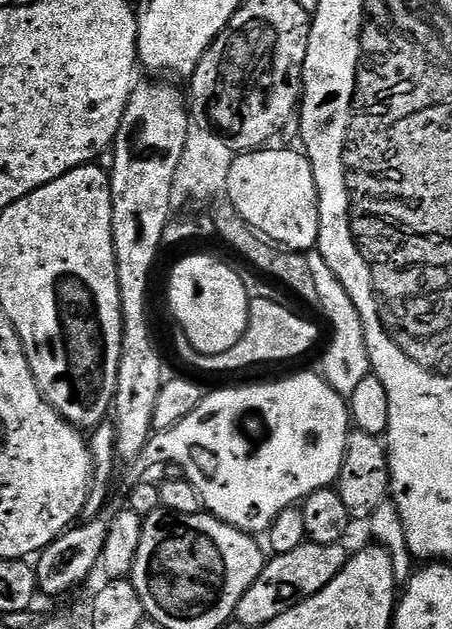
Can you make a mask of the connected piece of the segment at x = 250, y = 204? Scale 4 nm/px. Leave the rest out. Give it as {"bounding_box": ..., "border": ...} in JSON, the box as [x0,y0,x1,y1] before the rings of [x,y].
{"bounding_box":[224,150,319,253],"border":[[[269,150],[246,151],[234,158],[224,190],[227,202],[270,243],[308,253],[316,248],[319,237],[319,193],[313,164],[300,150]]]}

